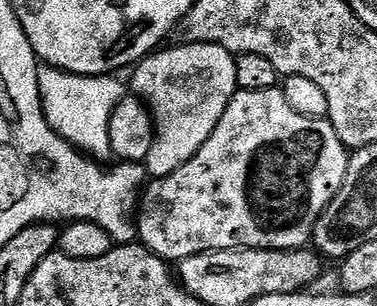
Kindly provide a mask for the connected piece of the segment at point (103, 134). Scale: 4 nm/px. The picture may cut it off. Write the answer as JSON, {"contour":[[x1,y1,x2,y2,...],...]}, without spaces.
{"contour":[[40,66,38,71,38,91,42,99,43,114,55,133,87,154,97,163,105,163,112,158,109,139,109,119,113,108,126,96,126,86,113,75,95,77,77,76,51,66]]}

